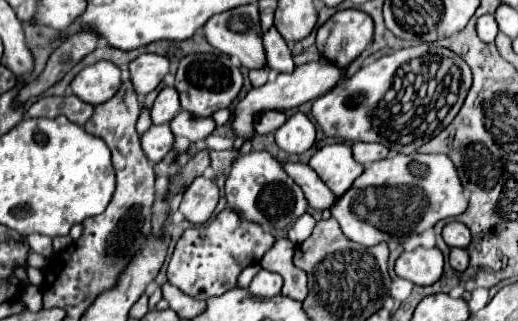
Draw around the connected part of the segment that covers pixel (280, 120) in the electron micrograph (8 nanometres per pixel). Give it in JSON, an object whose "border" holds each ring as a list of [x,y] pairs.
{"border":[[[270,110],[270,112],[264,112],[264,114],[256,120],[254,128],[256,128],[258,134],[268,134],[268,132],[274,132],[274,130],[276,130],[278,126],[282,126],[284,122],[286,122],[286,114],[284,114],[284,112]]]}

